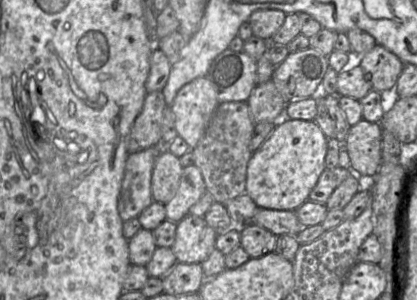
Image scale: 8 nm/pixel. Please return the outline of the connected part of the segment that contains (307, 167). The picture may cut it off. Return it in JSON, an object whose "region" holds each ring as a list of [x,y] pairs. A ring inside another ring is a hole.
{"region":[[[281,118],[275,123],[275,128],[268,138],[252,153],[247,166],[245,192],[259,208],[296,211],[303,203],[309,200],[310,192],[325,170],[327,150],[328,138],[315,120]]]}

